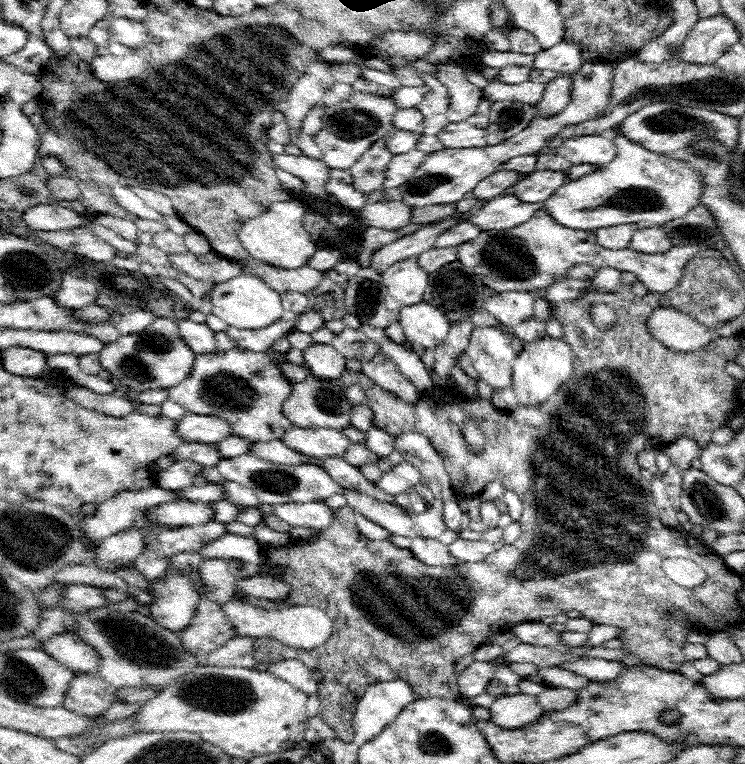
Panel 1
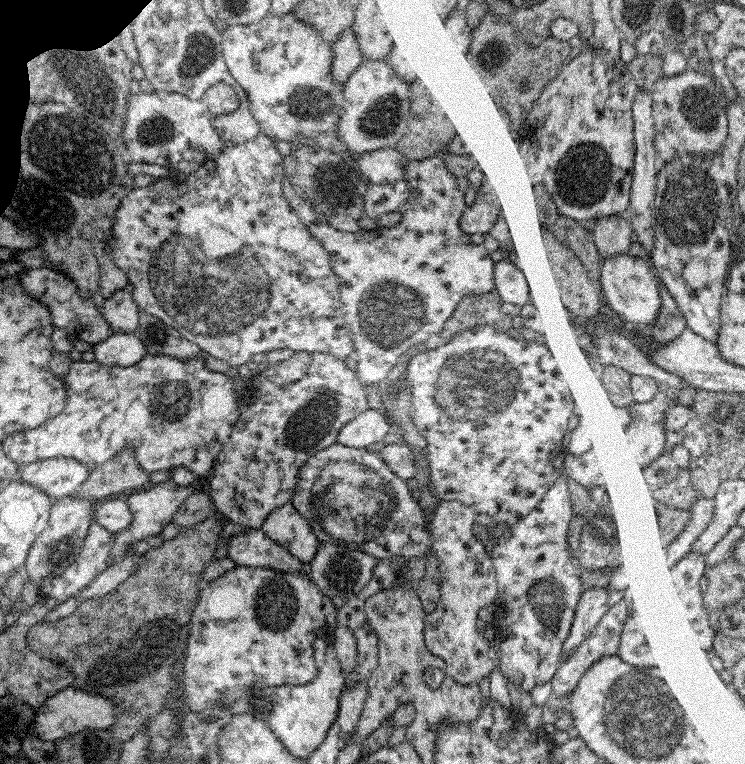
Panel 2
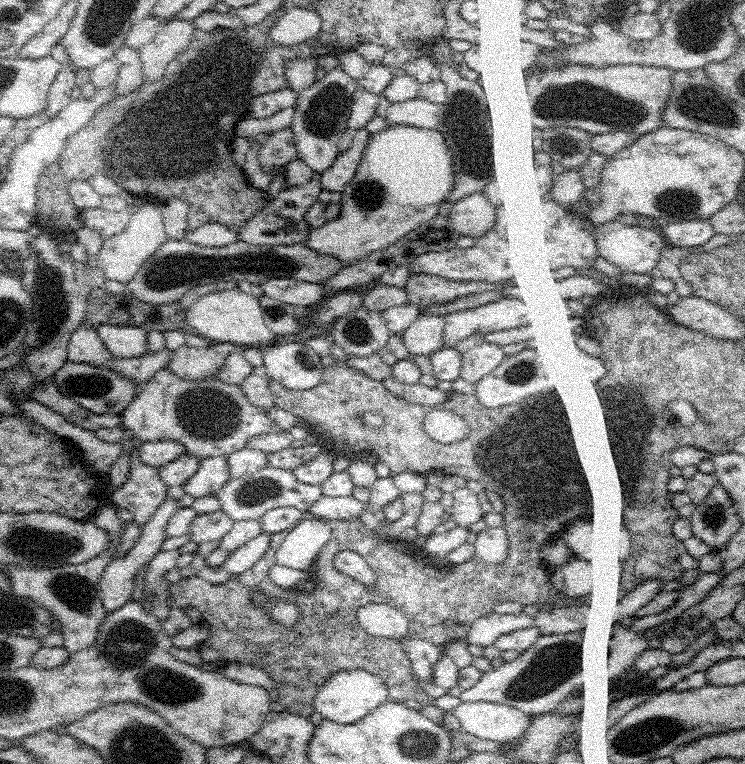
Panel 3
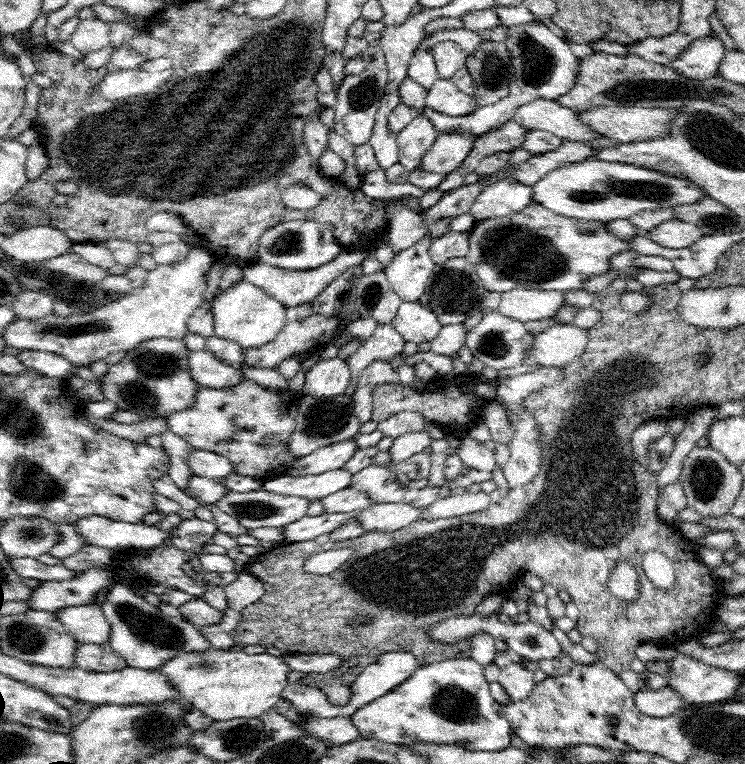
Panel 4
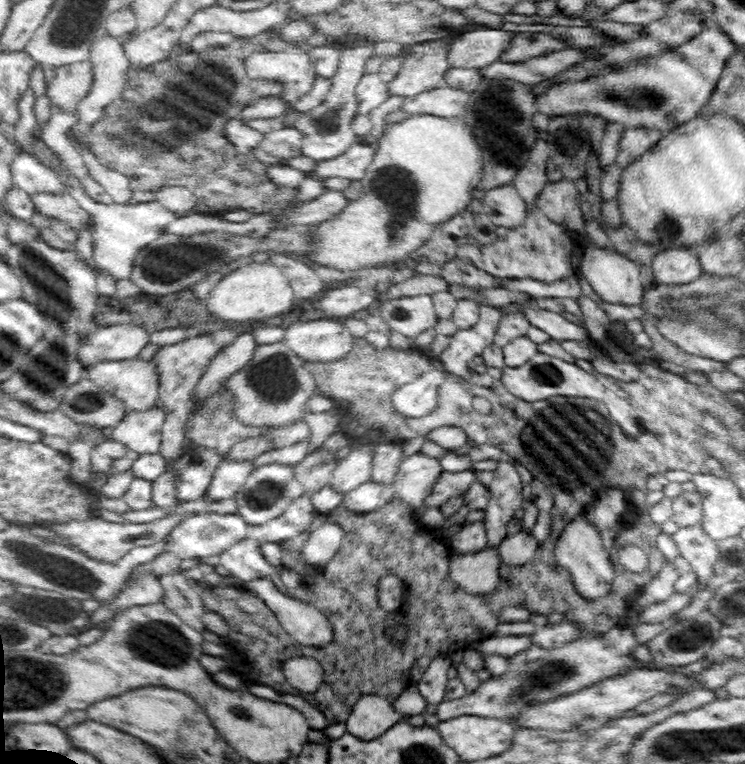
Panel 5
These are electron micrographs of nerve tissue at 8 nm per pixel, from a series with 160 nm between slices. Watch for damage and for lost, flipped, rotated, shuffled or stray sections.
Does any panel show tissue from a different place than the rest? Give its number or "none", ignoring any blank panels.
2

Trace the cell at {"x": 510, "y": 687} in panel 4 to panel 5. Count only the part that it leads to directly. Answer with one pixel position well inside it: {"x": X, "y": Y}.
{"x": 474, "y": 739}

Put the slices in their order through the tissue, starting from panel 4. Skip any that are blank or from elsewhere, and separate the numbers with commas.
4, 1, 3, 5

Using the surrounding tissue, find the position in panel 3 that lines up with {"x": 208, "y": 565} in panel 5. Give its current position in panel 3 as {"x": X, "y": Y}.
{"x": 190, "y": 557}

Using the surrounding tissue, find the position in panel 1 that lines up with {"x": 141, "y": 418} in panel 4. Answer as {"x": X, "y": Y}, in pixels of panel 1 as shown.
{"x": 155, "y": 390}

